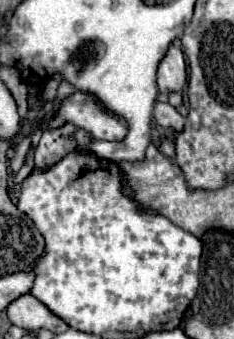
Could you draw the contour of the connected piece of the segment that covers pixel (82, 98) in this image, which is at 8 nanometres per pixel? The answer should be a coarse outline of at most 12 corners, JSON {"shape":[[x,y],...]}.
{"shape":[[73,93],[47,123],[71,121],[95,139],[119,141],[127,127],[89,93]]}

